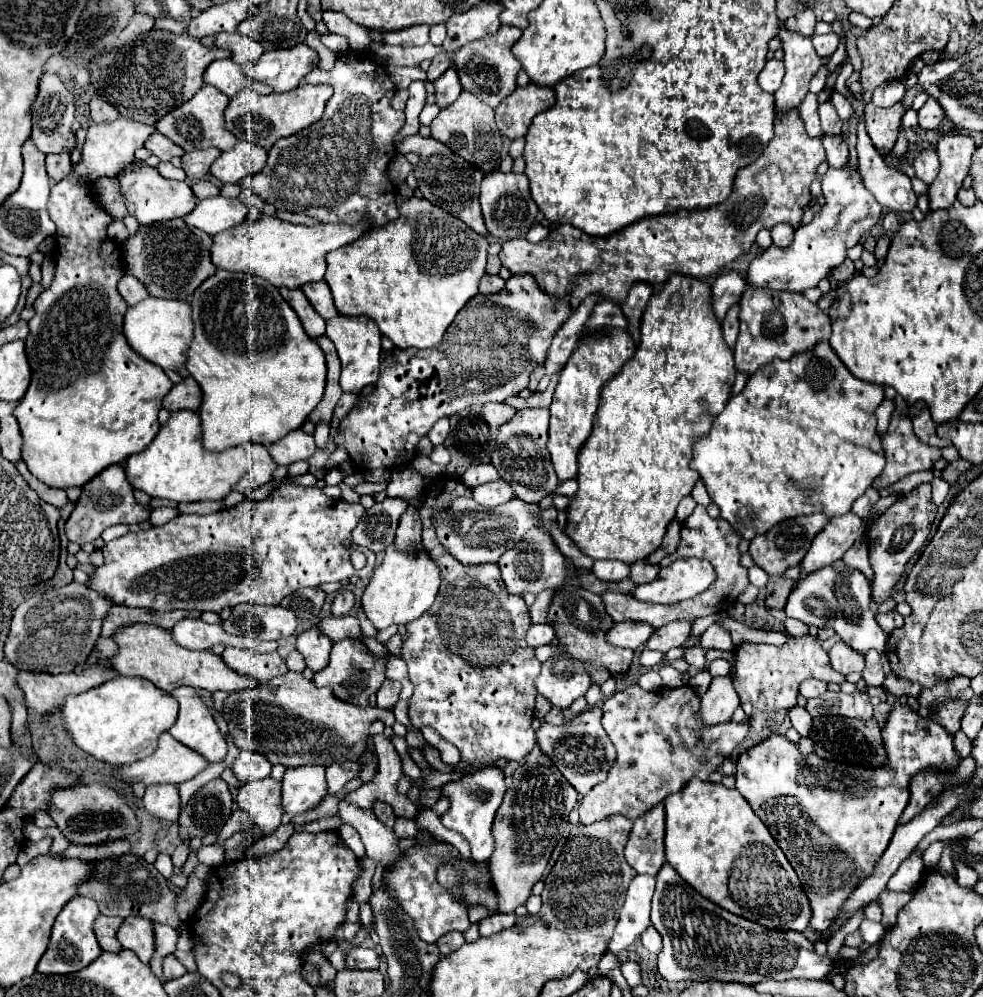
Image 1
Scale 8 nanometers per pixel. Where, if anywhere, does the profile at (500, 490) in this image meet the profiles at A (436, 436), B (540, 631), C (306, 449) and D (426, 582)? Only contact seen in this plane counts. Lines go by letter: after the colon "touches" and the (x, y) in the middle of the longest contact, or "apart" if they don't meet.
A: apart
B: apart
C: apart
D: apart

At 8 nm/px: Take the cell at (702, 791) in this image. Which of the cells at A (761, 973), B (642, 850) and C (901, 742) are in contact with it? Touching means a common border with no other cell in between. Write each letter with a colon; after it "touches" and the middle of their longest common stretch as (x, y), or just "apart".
A: touches (726, 909)
B: touches (664, 831)
C: touches (781, 849)

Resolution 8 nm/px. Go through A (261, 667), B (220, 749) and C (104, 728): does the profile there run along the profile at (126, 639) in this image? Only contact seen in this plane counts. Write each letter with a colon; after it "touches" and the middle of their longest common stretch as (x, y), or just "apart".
A: touches (238, 673)
B: touches (186, 686)
C: touches (147, 679)

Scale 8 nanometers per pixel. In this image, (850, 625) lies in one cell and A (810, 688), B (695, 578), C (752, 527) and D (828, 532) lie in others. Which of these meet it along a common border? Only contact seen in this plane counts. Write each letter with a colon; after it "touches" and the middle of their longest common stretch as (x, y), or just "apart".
A: apart
B: apart
C: apart
D: touches (820, 567)

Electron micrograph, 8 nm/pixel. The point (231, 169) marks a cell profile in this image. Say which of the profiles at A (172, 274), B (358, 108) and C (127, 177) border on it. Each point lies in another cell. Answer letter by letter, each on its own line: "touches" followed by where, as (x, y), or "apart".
A: apart
B: touches (260, 171)
C: apart

